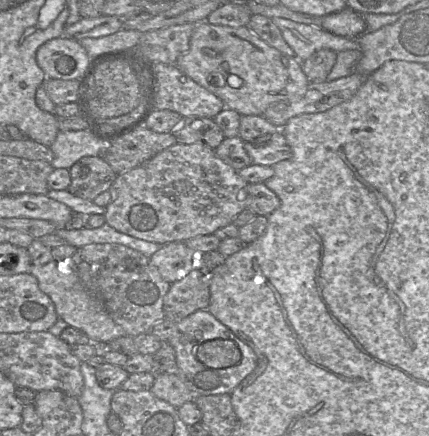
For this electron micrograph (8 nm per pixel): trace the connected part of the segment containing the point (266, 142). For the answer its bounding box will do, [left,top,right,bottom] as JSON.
[244,131,291,167]

